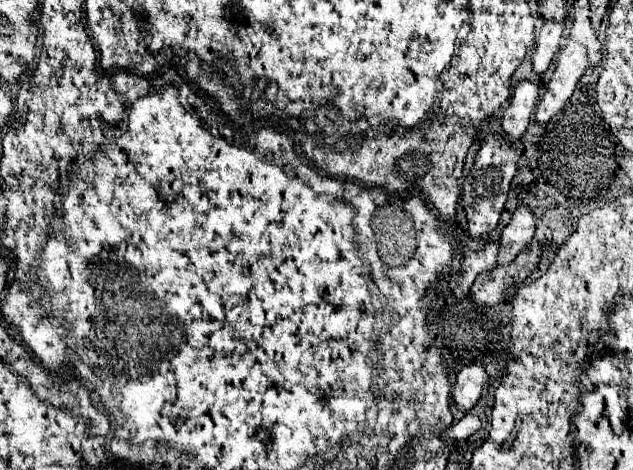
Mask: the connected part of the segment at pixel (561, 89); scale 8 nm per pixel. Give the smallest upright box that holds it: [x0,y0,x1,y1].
[535,39,587,123]

